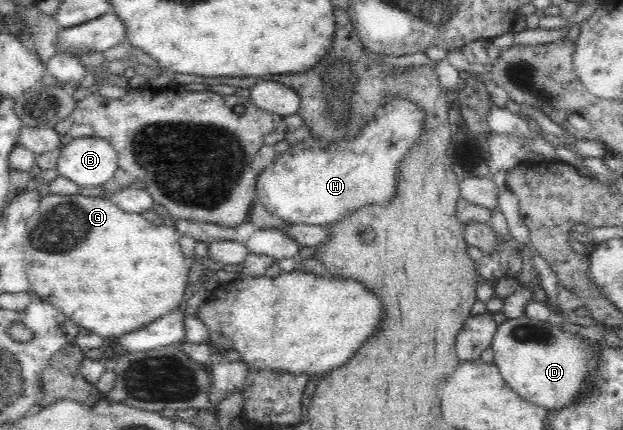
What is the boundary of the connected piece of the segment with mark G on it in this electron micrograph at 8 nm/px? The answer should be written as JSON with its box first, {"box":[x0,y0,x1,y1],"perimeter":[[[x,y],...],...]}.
{"box":[23,194,189,338],"perimeter":[[[48,194],[42,197],[41,205],[37,212],[29,219],[27,231],[24,237],[23,249],[26,255],[27,278],[31,289],[40,301],[50,303],[56,307],[61,314],[73,320],[79,327],[84,327],[89,332],[96,333],[103,338],[119,338],[145,327],[154,319],[159,319],[162,315],[167,315],[177,311],[188,285],[189,263],[184,257],[175,227],[154,225],[145,220],[139,213],[127,213],[115,204],[111,197],[83,197],[83,195],[57,195]]]}

